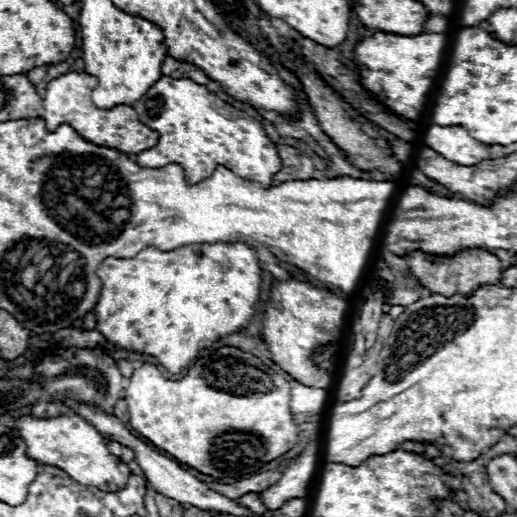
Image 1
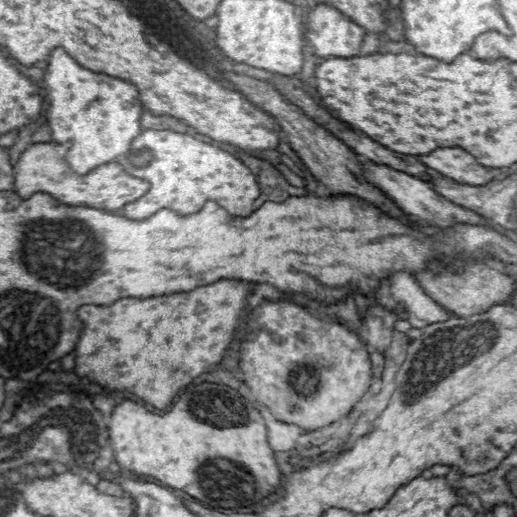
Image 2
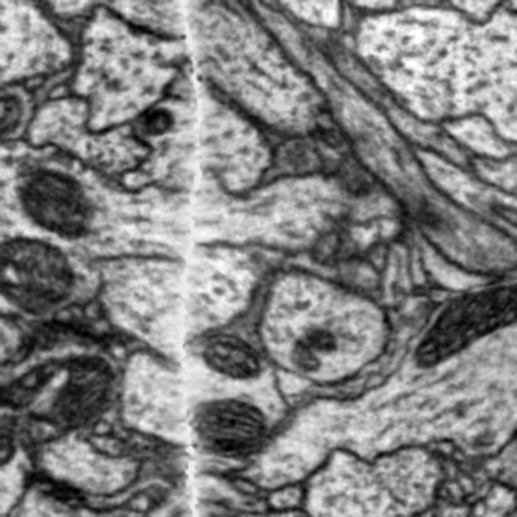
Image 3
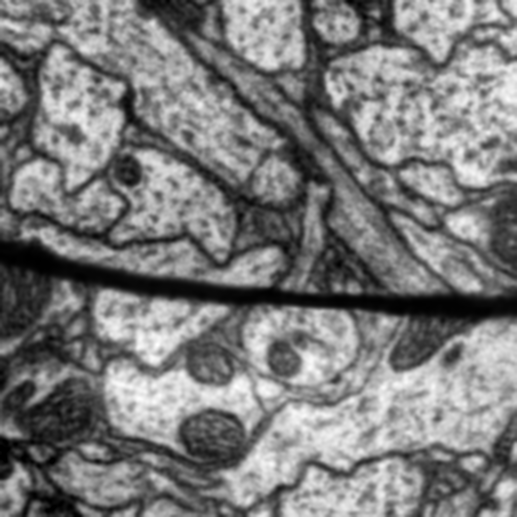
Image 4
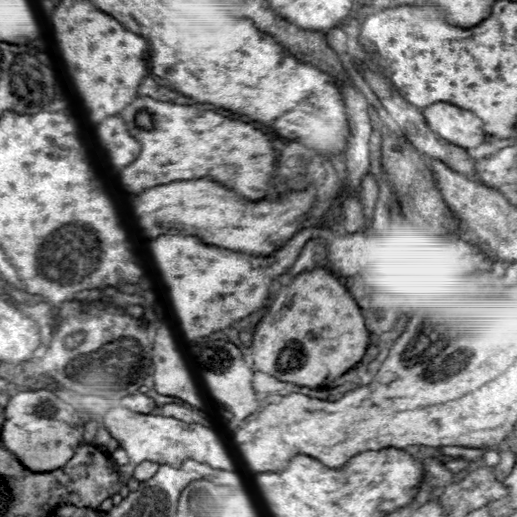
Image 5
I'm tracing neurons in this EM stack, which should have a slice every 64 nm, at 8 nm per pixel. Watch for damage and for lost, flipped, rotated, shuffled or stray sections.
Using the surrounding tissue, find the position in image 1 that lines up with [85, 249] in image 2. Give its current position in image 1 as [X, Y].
[110, 194]

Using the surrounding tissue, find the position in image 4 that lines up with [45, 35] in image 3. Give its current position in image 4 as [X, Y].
[2, 78]

